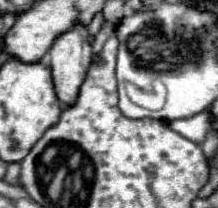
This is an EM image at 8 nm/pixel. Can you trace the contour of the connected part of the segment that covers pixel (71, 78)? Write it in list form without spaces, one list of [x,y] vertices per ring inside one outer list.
[[[71,26],[55,38],[51,50],[47,52],[49,66],[53,70],[53,82],[57,98],[69,106],[75,102],[81,82],[85,80],[85,72],[91,64],[91,42],[87,26]]]

